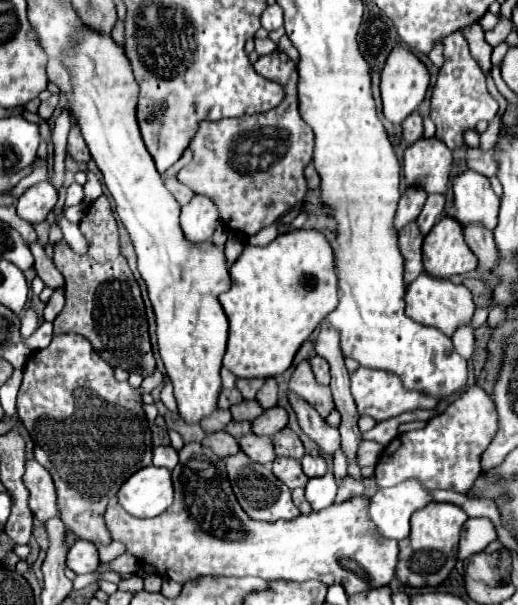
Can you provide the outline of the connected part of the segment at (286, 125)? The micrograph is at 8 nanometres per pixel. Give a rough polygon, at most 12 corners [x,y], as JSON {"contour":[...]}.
{"contour":[[253,65],[283,101],[203,121],[179,181],[247,237],[307,193],[297,65]]}

